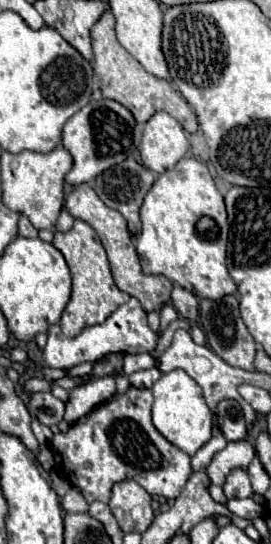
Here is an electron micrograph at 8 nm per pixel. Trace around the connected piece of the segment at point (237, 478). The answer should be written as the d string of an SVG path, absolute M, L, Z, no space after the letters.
M232 469L226 477L224 483L224 495L228 499L232 497L252 497L252 485L250 485L250 477L248 477L248 469Z

